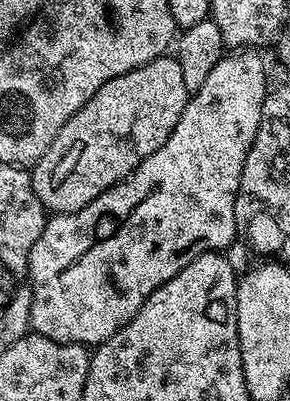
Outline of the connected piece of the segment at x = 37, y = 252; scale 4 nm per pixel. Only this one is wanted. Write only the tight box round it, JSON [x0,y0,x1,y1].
[27,48,269,348]

